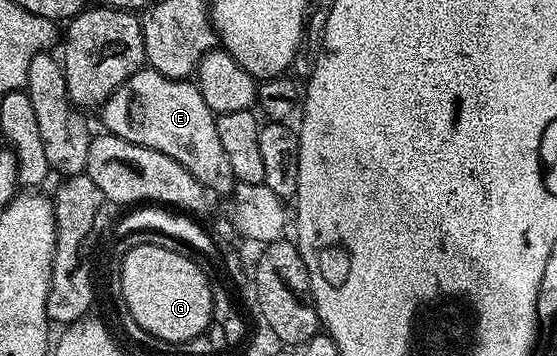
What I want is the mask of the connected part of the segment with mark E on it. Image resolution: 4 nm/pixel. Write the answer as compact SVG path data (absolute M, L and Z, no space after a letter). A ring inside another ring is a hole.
M140 68L133 79L122 84L99 109L104 131L127 142L159 150L167 158L175 158L206 189L232 193L235 188L231 162L219 143L217 116L203 102L196 83L188 79L172 80L154 68Z

